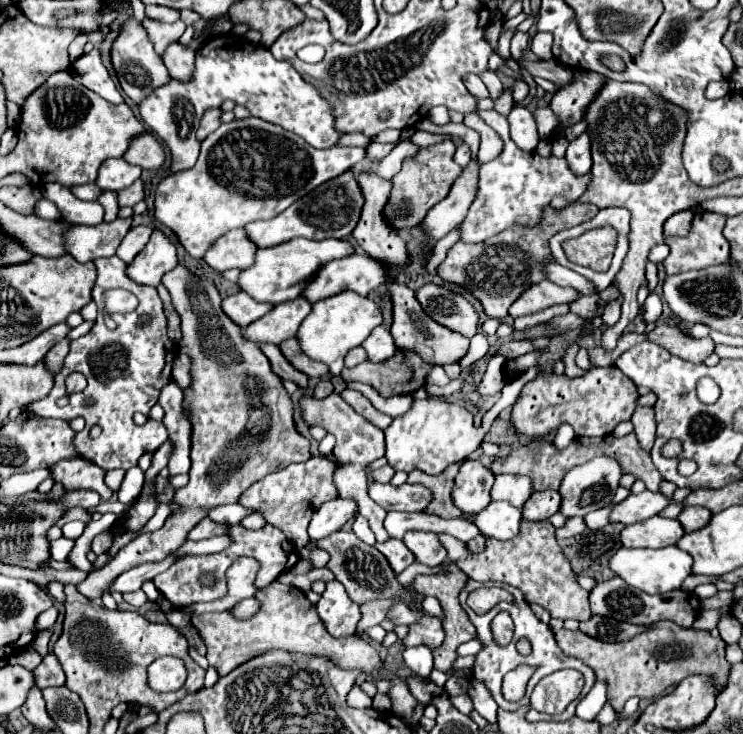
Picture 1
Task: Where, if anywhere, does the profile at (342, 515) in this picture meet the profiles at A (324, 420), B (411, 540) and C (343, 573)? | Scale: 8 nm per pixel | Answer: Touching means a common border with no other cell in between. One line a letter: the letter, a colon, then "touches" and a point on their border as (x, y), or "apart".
A: touches (352, 498)
B: apart
C: touches (329, 534)

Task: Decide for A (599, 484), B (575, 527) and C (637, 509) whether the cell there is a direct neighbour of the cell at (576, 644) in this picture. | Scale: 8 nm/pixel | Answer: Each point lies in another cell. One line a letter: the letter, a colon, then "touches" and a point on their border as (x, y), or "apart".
A: apart
B: apart
C: apart

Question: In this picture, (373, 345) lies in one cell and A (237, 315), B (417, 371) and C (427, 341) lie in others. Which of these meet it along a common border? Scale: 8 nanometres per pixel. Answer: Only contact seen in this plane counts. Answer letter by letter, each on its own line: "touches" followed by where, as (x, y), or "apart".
A: apart
B: touches (384, 360)
C: touches (393, 338)

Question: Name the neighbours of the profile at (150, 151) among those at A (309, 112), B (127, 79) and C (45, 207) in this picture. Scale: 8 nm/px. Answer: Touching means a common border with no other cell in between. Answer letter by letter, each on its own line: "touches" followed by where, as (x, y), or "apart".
A: touches (158, 139)
B: apart
C: apart

